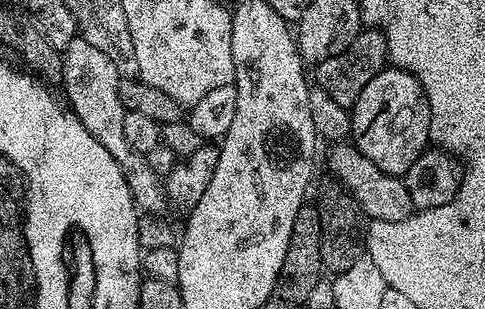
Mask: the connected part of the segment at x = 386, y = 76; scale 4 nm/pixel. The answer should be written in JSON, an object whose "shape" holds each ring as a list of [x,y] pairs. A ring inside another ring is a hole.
{"shape":[[[383,67],[376,78],[372,78],[372,82],[360,90],[360,98],[356,98],[350,112],[350,136],[354,147],[361,150],[364,158],[372,158],[372,162],[376,162],[384,174],[405,177],[412,162],[416,162],[416,158],[420,158],[430,144],[430,107],[422,83],[403,68]]]}

